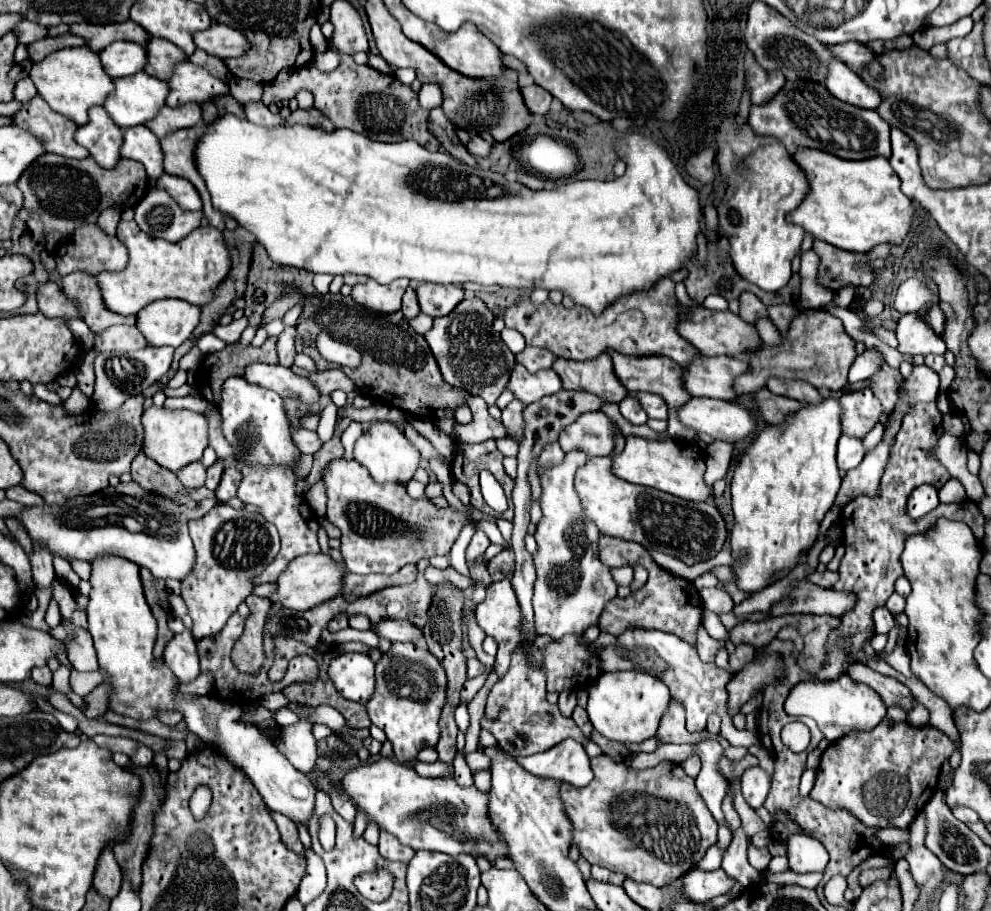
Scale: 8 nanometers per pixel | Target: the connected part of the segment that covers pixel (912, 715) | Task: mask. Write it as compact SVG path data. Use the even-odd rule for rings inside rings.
M915 700L913 708L907 712L907 722L913 726L925 726L929 722L929 710L919 700Z

